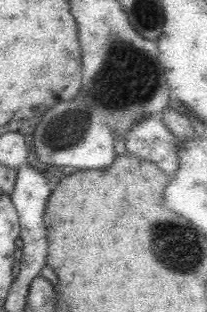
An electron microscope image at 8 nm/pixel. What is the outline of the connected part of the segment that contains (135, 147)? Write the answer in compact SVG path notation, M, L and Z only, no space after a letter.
M143 116L125 134L127 153L154 162L168 176L178 167L177 141L160 116Z

